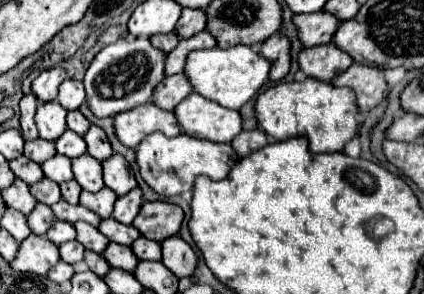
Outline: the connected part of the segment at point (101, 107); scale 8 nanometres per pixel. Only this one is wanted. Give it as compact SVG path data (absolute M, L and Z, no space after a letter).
M124 37L104 47L94 57L84 77L88 107L96 117L110 117L150 101L156 85L164 79L164 61L166 61L166 53L160 53L160 49L156 49L150 43L150 39L142 39L142 37L136 39Z

